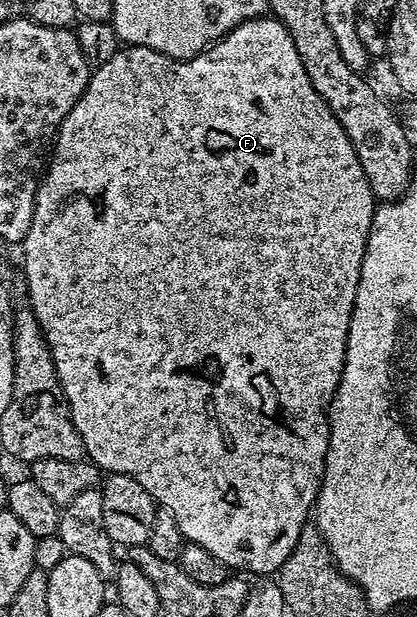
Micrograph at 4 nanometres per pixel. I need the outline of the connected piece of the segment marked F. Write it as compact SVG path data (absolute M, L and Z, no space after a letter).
M260 16L260 17L258 17L258 18L250 18L250 19L249 19L249 20L248 20L248 21L245 21L245 22L240 22L240 23L238 23L238 25L237 25L237 26L236 26L236 27L235 27L235 29L233 29L233 30L230 30L230 31L229 31L229 33L228 33L228 34L226 34L226 35L225 35L225 37L224 37L224 38L222 38L222 39L220 39L220 40L218 40L218 41L216 41L216 42L214 42L214 43L213 43L213 45L212 45L212 46L210 46L210 47L208 47L208 49L206 49L206 50L205 50L205 51L204 51L204 52L202 52L202 53L200 53L200 54L196 54L196 56L194 56L194 58L182 58L182 59L180 59L180 60L178 60L178 59L175 59L175 58L168 58L168 57L167 57L167 55L165 55L165 54L160 54L160 53L159 53L159 52L155 52L155 51L154 51L154 50L152 50L152 49L151 49L151 48L147 48L147 47L146 47L146 46L130 46L130 45L126 45L126 46L125 46L125 47L124 47L124 48L121 48L121 49L118 49L118 50L117 50L117 51L116 51L116 52L115 52L115 53L113 53L113 55L112 55L112 56L111 56L111 58L110 58L110 59L107 59L107 61L106 61L106 62L102 62L102 63L100 63L100 65L98 65L98 66L97 66L97 67L96 67L96 69L94 69L94 70L93 70L93 71L92 71L92 73L90 73L90 75L89 75L89 83L88 83L88 84L87 84L87 88L86 88L86 89L85 89L85 91L84 91L84 92L83 92L83 96L82 96L82 97L81 97L81 98L80 98L80 99L79 99L79 100L78 100L78 102L76 102L76 103L75 103L75 104L74 104L74 105L73 105L73 107L72 107L72 108L71 108L71 112L70 112L70 113L69 113L69 114L68 114L68 116L67 116L67 117L66 117L66 118L64 118L64 120L62 120L62 122L61 122L61 129L60 129L60 130L58 130L58 131L57 131L57 133L56 133L56 135L55 135L55 145L54 145L54 146L53 146L53 147L52 147L52 150L51 150L51 158L52 158L52 154L53 154L53 163L51 163L51 164L50 164L50 166L49 166L49 171L47 171L47 172L46 172L46 174L45 174L45 179L44 179L44 178L43 178L43 177L42 177L42 178L41 178L41 179L40 179L40 182L39 182L39 185L38 185L38 188L37 188L37 199L36 199L36 200L35 200L35 210L34 210L34 212L33 212L33 219L32 219L32 220L31 220L31 228L27 228L27 236L26 236L26 237L25 237L25 241L24 241L24 243L23 243L23 249L25 249L25 286L26 286L26 288L27 288L27 289L29 289L29 298L27 298L27 302L28 302L28 305L30 305L30 306L32 306L32 308L33 308L33 314L34 314L34 316L36 316L36 318L37 318L37 319L38 319L38 320L39 320L39 324L40 324L40 325L41 325L41 331L42 331L42 332L43 332L43 336L44 336L44 337L45 337L45 342L46 342L46 343L47 343L47 345L49 345L49 351L50 351L50 352L51 352L51 356L52 356L52 357L53 357L53 363L54 363L54 364L55 364L55 368L56 368L56 369L57 369L57 380L58 380L58 382L60 382L60 383L61 383L61 387L62 387L62 388L63 388L63 392L64 392L64 393L65 393L65 398L66 398L66 399L67 399L67 401L68 401L68 402L69 402L69 415L71 415L71 417L72 417L72 418L73 418L73 423L74 423L74 424L75 424L75 428L76 428L76 429L77 429L77 431L78 431L78 432L79 432L79 436L80 436L80 437L81 437L81 439L82 439L82 440L83 440L83 444L84 444L84 445L85 445L85 452L86 452L86 455L87 455L87 458L88 458L88 461L91 461L91 462L94 462L94 464L96 464L96 465L97 465L97 467L99 467L99 468L100 468L100 469L101 469L101 470L102 470L102 471L105 471L105 472L108 472L108 473L109 473L109 474L126 474L126 475L127 475L127 476L131 476L131 477L132 477L132 478L134 478L134 479L135 479L135 480L139 480L139 484L143 484L143 488L147 488L147 492L148 492L148 493L149 493L149 495L151 495L151 497L153 497L153 501L154 501L154 502L156 502L156 503L157 503L157 505L158 505L158 507L160 507L160 509L163 509L163 510L169 510L169 511L170 511L170 512L171 512L171 516L175 516L175 524L179 524L179 532L180 532L180 533L181 533L181 537L182 537L182 539L184 539L184 541L185 541L185 542L194 542L194 543L195 543L195 544L199 544L199 548L207 548L207 552L211 552L211 556L215 556L215 560L223 560L223 564L224 564L224 565L225 565L225 566L228 566L228 567L229 567L229 569L230 569L230 571L233 571L233 572L244 572L244 573L245 573L245 574L246 574L246 575L249 575L249 574L257 574L257 575L253 575L253 576L273 576L273 575L276 575L276 573L277 573L277 569L278 569L278 568L280 568L280 567L281 567L281 565L282 565L282 564L283 564L283 560L287 560L287 556L291 556L291 548L295 548L295 540L299 540L299 532L300 532L300 531L301 531L301 530L302 530L302 529L303 529L303 527L304 527L304 526L306 526L306 525L307 525L307 523L308 523L308 522L309 522L309 521L310 521L310 518L311 518L311 511L312 511L312 510L313 510L313 509L314 509L314 506L315 506L315 503L316 503L316 501L317 501L317 490L318 490L318 488L319 488L319 487L320 487L320 486L321 486L321 477L322 477L322 476L323 476L323 468L324 468L324 467L325 467L325 453L326 453L326 452L327 452L327 448L328 448L328 447L329 447L329 415L328 415L328 413L327 413L327 411L328 411L328 408L329 408L329 404L330 404L330 402L332 402L332 401L333 401L333 394L334 394L334 392L336 392L336 390L337 390L337 385L338 385L338 384L339 384L339 380L340 380L340 379L341 379L341 373L342 373L342 372L343 372L343 368L344 368L344 367L345 367L345 345L346 345L346 344L347 344L347 336L348 336L348 335L349 335L349 321L350 321L350 320L351 320L351 312L352 312L352 311L353 311L353 305L354 305L354 304L355 304L355 292L356 292L356 291L357 291L357 285L358 285L358 284L359 284L359 272L360 272L360 271L361 271L361 260L362 260L362 258L363 258L363 252L364 252L364 251L365 251L365 244L366 244L366 240L367 240L367 236L368 236L368 235L369 235L369 228L370 228L370 224L371 224L371 223L373 223L373 211L374 211L374 209L375 209L375 199L374 199L374 197L373 197L373 190L372 190L372 189L371 189L371 188L370 188L370 186L369 186L369 181L368 181L368 180L367 180L367 176L366 176L366 175L365 175L365 173L364 173L364 172L363 172L363 164L359 164L359 156L355 156L355 148L351 148L351 140L347 140L347 132L343 132L343 128L342 128L342 127L341 127L341 125L340 125L340 124L339 124L339 120L335 120L335 116L334 116L334 115L333 115L333 113L332 113L332 112L331 112L331 108L327 108L327 104L326 104L326 103L325 103L325 102L324 102L324 101L323 101L323 100L322 100L322 98L321 98L321 97L320 97L320 96L319 96L319 92L315 92L315 88L314 88L314 87L313 87L313 85L312 85L312 84L311 84L311 80L310 80L310 79L309 79L309 77L308 77L308 76L307 76L307 68L303 68L303 60L299 60L299 52L295 52L295 44L294 44L294 43L293 43L293 41L292 41L292 40L291 40L291 36L290 36L290 35L289 35L289 33L288 33L288 32L287 32L287 28L283 28L283 24L282 24L282 23L281 23L281 22L279 22L279 21L277 21L277 19L276 19L276 18L274 18L274 17L272 17L272 16Z

